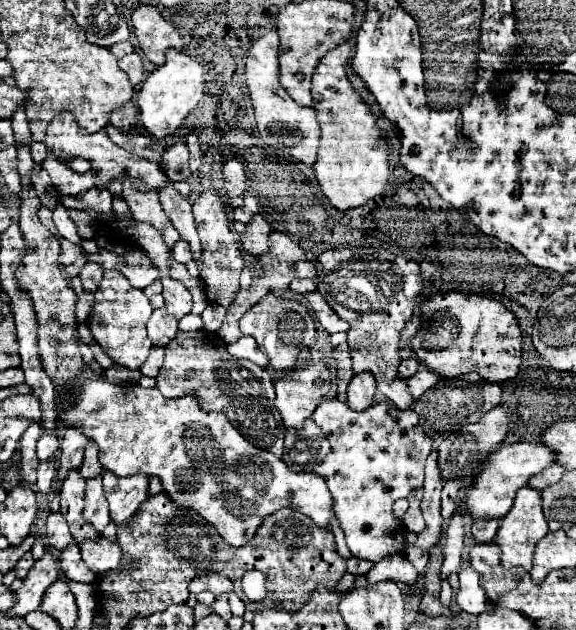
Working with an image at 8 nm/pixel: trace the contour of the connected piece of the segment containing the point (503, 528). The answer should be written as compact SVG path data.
M521 487L517 491L515 497L515 505L511 507L511 511L501 519L499 531L495 541L501 547L501 563L505 567L523 567L523 569L531 569L533 565L533 549L537 545L537 541L549 531L543 509L541 509L541 491L533 489L533 487Z

